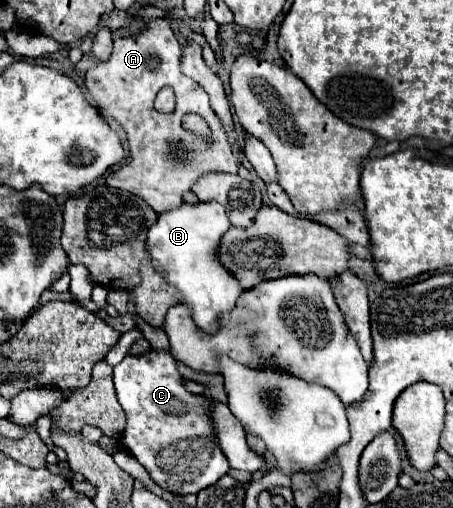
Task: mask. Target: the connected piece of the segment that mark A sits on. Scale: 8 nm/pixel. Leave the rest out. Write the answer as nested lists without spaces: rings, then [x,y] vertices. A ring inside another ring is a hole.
[[[165,18],[149,20],[137,36],[117,38],[111,58],[87,72],[85,86],[103,110],[103,118],[121,124],[129,142],[129,160],[107,176],[109,186],[127,190],[143,198],[153,210],[165,212],[183,202],[183,192],[191,190],[199,176],[209,172],[237,174],[237,162],[231,154],[225,128],[211,110],[207,92],[195,80],[181,74],[181,46]],[[163,86],[171,86],[177,96],[177,108],[171,114],[161,114],[153,108],[153,100]],[[189,112],[207,120],[213,132],[211,142],[183,130],[181,118]]]

